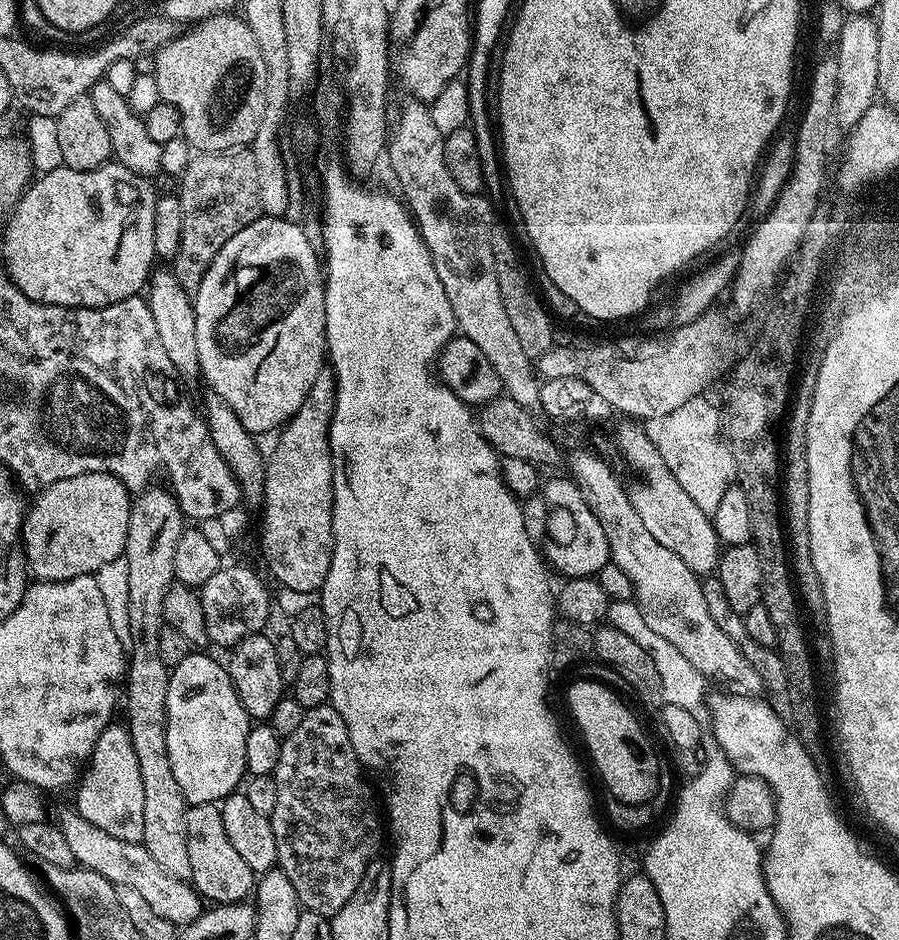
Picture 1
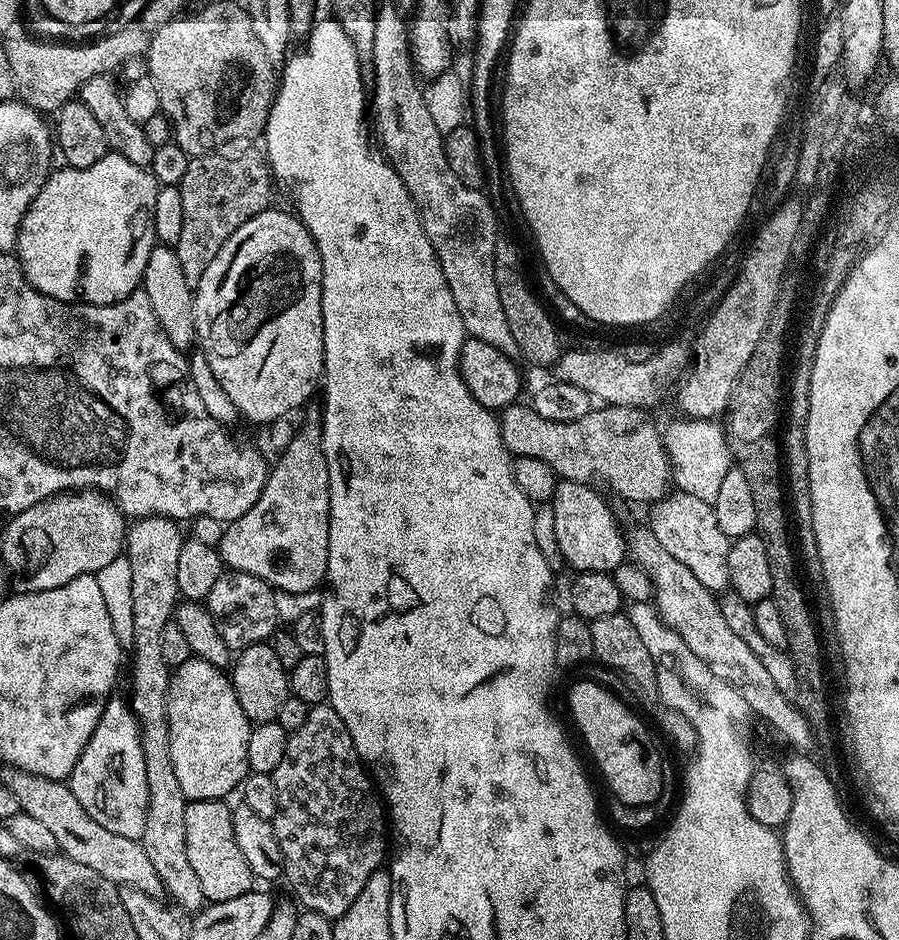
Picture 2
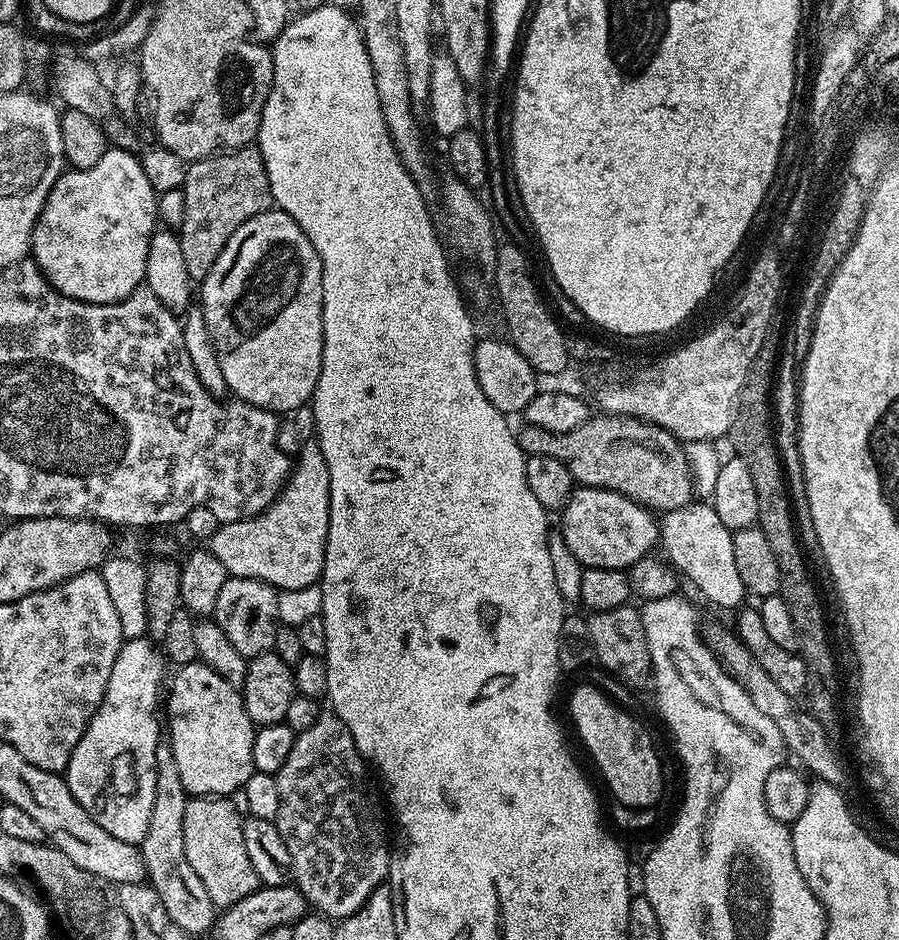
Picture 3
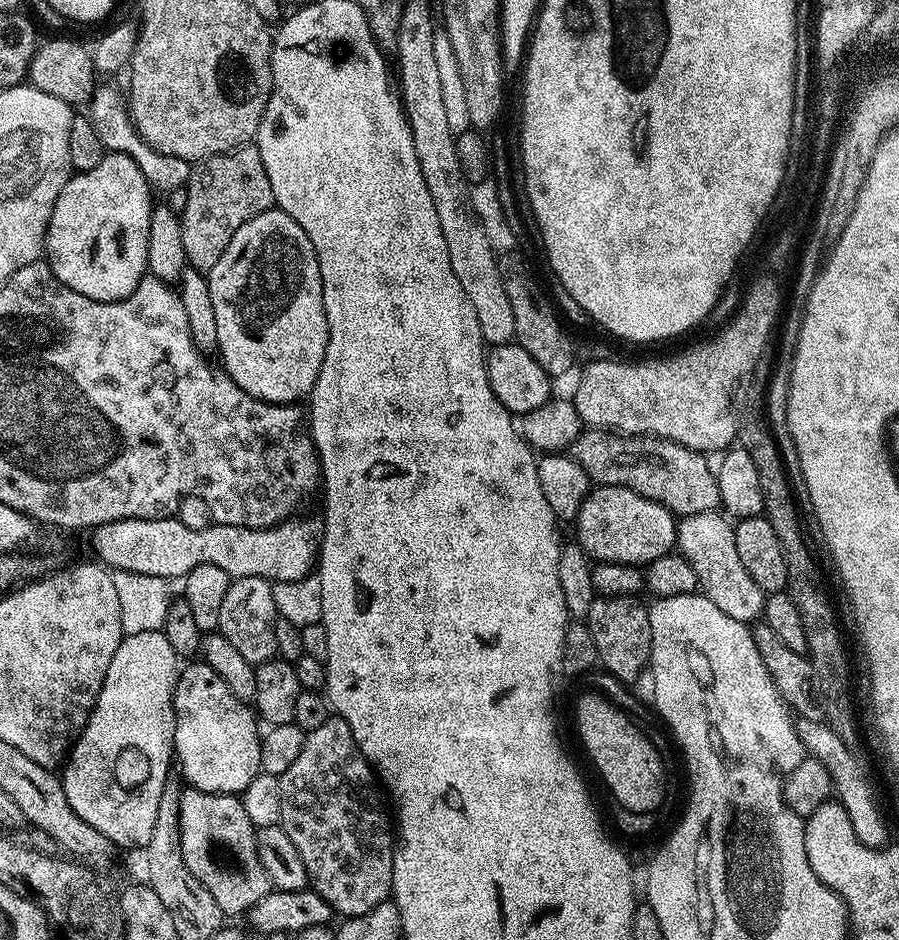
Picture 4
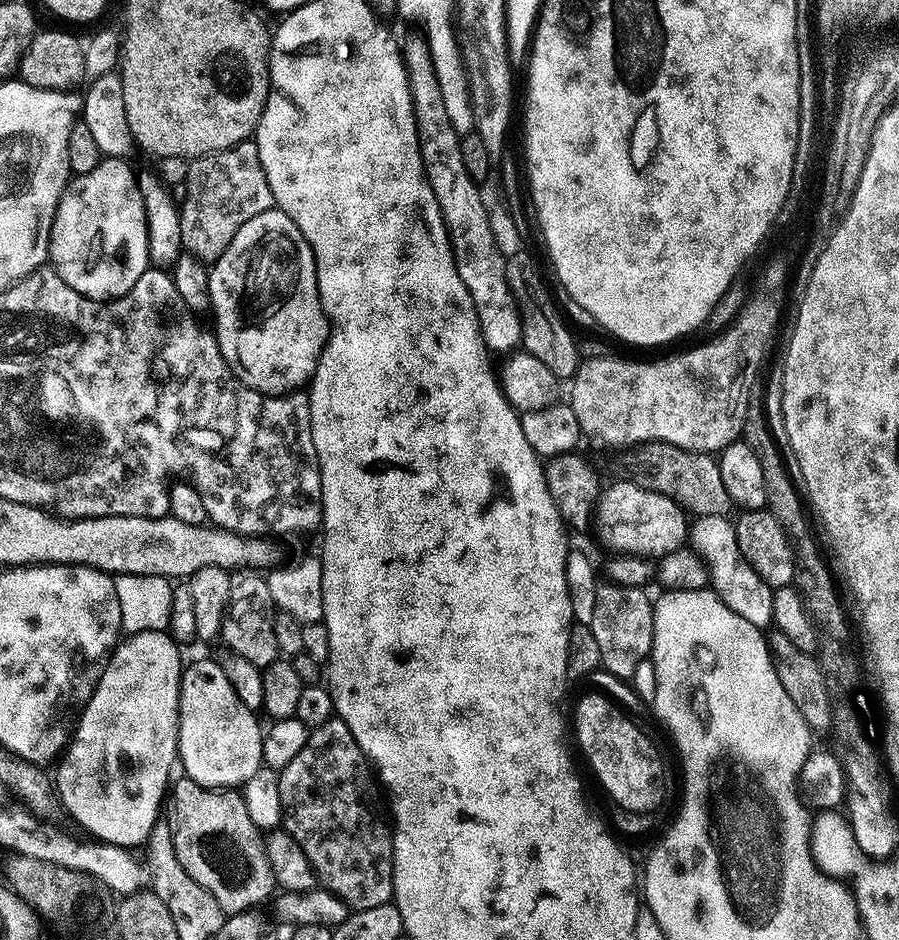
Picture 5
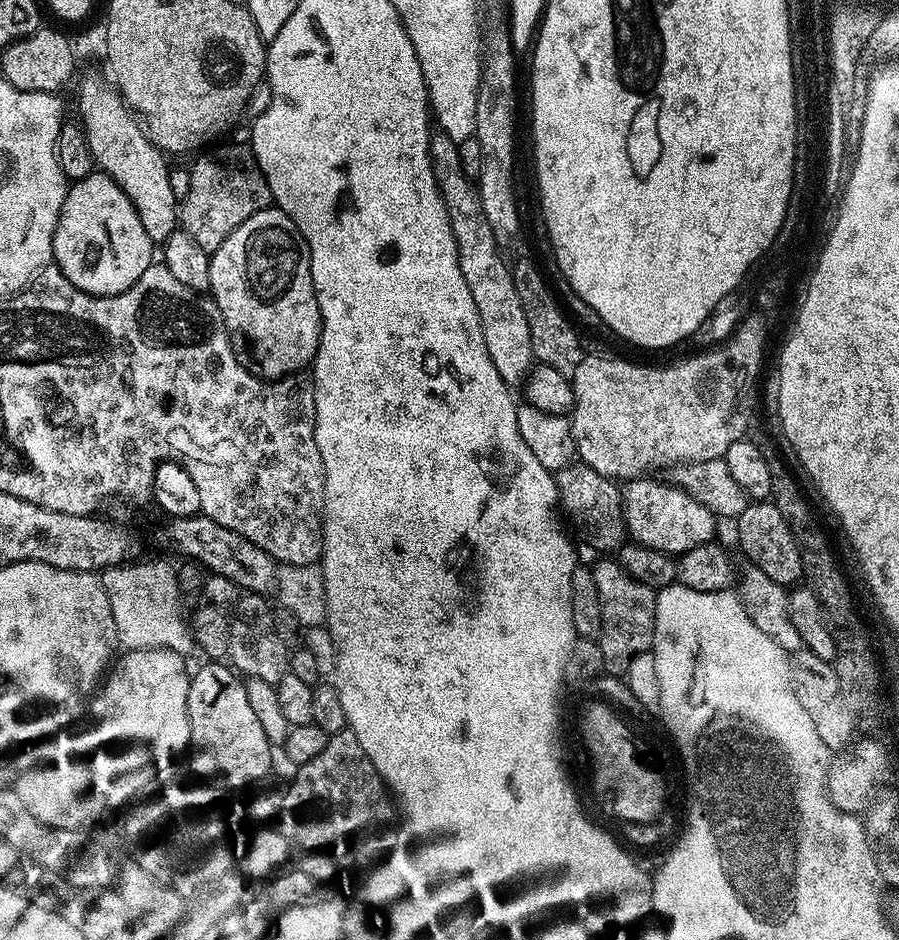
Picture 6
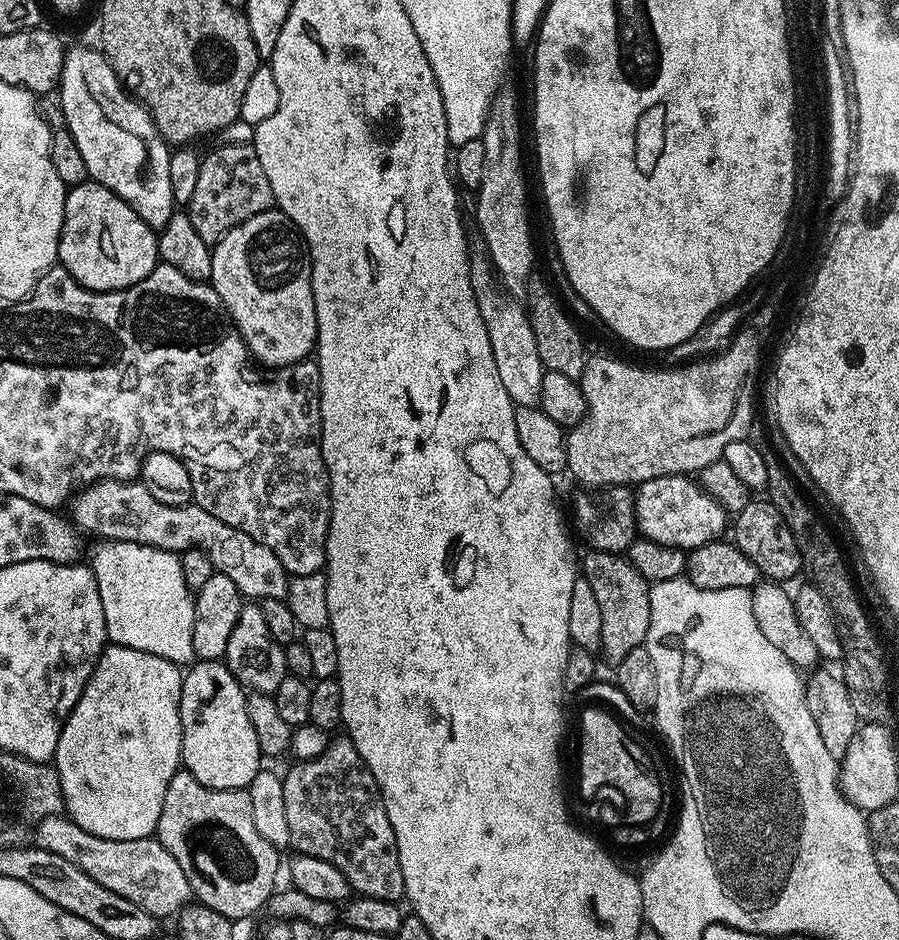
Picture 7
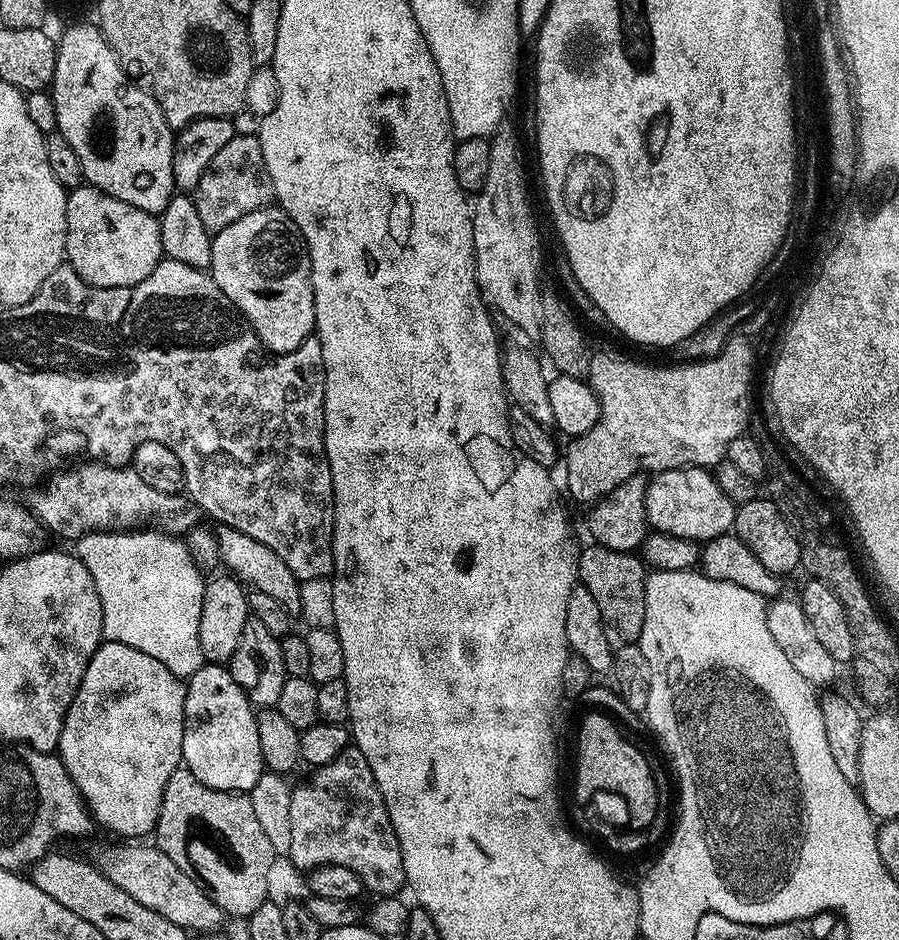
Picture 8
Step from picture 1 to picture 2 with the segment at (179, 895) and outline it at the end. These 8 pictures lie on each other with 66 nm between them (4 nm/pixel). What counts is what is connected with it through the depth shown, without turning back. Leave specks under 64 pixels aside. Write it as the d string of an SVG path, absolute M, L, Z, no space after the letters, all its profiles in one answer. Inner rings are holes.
M11 766L3 770L2 783L8 787L10 794L14 794L17 809L45 824L53 832L61 853L75 862L82 862L120 888L142 890L142 894L157 898L165 895L162 878L158 878L143 844L139 840L122 838L122 834L113 834L111 830L106 830L106 826L98 826L98 822L82 810L82 802L74 798L71 787L65 781L42 778Z

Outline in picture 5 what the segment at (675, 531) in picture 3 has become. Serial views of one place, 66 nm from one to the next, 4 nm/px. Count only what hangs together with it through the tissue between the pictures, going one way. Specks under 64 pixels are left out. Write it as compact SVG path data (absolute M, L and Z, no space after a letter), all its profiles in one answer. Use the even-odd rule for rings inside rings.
M697 516L690 526L691 547L706 560L710 567L710 584L717 596L734 614L746 618L755 628L764 630L771 625L774 614L774 589L762 582L758 574L746 562L742 550L738 550L736 525L728 516Z

